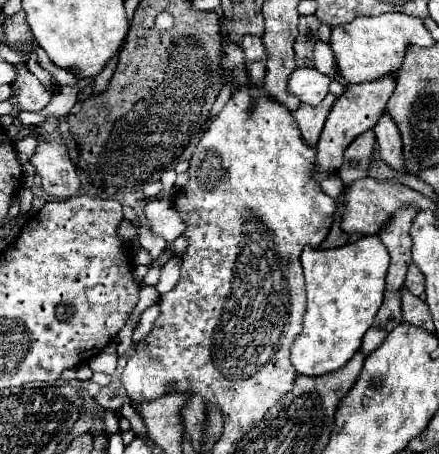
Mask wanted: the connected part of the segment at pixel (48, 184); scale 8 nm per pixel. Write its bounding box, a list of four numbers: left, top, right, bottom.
[31,117,81,199]

